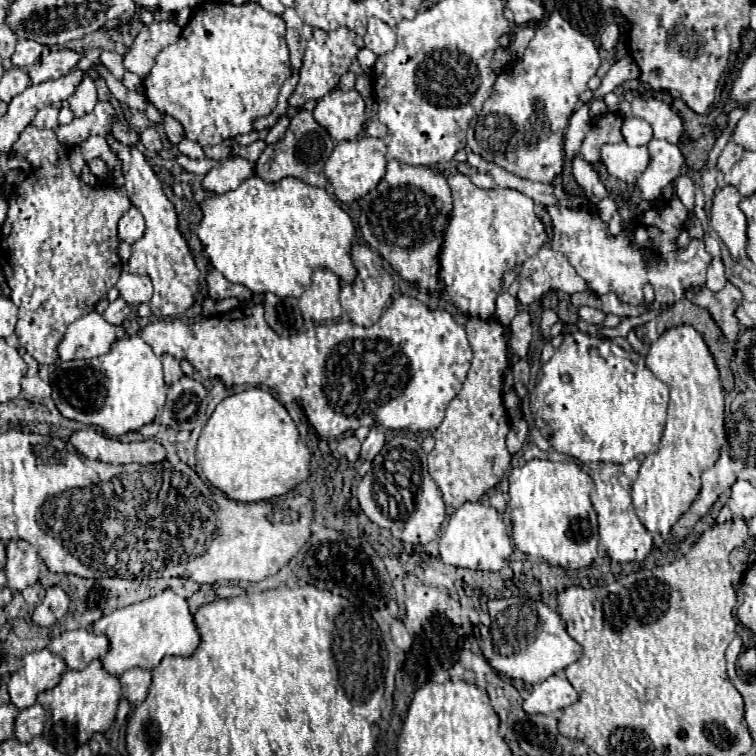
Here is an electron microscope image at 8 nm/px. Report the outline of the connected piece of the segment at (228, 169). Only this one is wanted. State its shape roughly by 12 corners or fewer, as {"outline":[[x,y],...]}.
{"outline":[[242,157],[222,159],[202,187],[222,195],[254,175],[254,165]]}

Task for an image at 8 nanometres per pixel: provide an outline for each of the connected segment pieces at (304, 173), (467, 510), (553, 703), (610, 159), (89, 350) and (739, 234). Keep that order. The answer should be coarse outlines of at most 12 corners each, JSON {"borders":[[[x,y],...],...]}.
{"borders":[[[312,113],[292,117],[284,139],[258,157],[266,183],[296,177],[326,187],[336,141]],[[466,501],[440,537],[446,565],[500,571],[512,555],[502,515]],[[564,669],[532,683],[524,711],[558,721],[578,701]],[[602,147],[608,173],[628,185],[648,167],[646,147]],[[90,311],[66,329],[60,359],[100,357],[124,337]],[[736,187],[714,195],[710,227],[734,259],[746,257],[746,215]]]}

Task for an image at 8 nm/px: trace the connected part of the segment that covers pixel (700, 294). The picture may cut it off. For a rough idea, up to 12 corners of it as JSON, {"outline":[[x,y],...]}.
{"outline":[[728,281],[716,293],[692,287],[684,295],[708,309],[728,343],[740,337],[736,309],[742,291]]}

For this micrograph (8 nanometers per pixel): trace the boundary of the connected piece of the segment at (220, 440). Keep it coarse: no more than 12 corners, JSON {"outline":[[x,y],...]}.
{"outline":[[258,387],[218,403],[196,459],[242,503],[310,475],[292,417]]}

